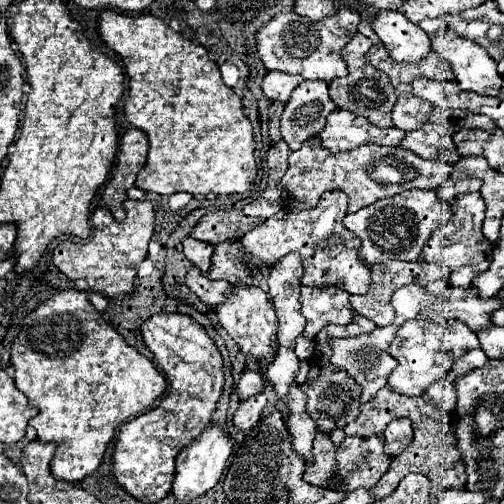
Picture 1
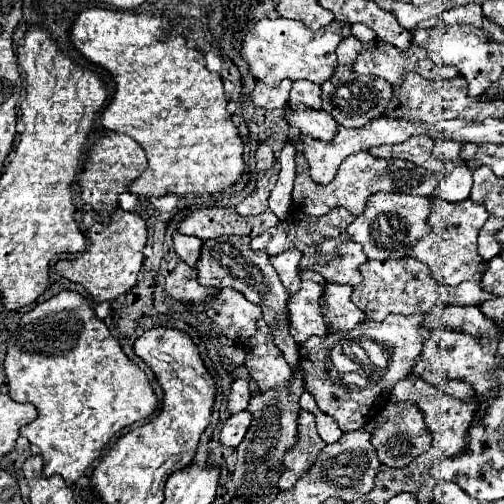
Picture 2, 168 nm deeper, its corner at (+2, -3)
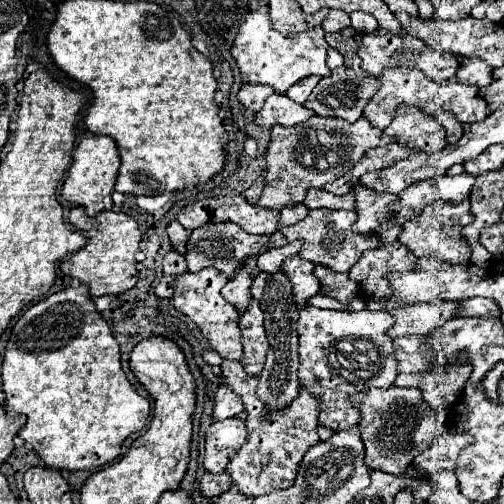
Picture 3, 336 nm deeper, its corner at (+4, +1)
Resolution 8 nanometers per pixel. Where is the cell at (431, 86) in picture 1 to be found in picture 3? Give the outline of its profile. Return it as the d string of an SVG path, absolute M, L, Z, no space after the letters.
M388 68L378 76L380 90L366 104L364 116L378 128L386 128L396 114L400 104L408 104L420 108L426 116L436 116L438 112L452 112L460 122L480 122L488 116L488 106L482 102L482 96L474 96L474 86L460 84L456 78L434 80L434 74L422 74L422 70L414 68Z

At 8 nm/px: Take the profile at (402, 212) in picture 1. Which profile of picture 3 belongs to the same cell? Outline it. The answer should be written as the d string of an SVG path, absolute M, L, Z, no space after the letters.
M356 184L354 190L356 190L354 212L358 214L358 220L352 224L352 230L364 236L378 236L380 246L396 242L402 232L402 226L394 222L390 204L394 204L398 196L388 192L376 192L360 184Z

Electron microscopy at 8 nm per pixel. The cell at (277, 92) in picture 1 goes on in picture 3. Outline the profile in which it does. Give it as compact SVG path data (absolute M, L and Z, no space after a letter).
M244 84L242 90L238 92L238 100L240 100L246 108L258 112L258 110L264 106L264 100L266 100L270 94L274 94L274 88L268 88L266 84Z

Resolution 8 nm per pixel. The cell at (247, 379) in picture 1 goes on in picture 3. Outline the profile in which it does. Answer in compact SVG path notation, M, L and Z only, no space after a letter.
M228 386L218 388L214 402L216 402L214 404L214 420L226 420L226 418L236 416L236 414L240 414L244 410L244 402Z

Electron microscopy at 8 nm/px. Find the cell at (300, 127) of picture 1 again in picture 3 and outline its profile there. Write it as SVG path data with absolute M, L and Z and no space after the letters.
M308 76L296 84L292 84L292 88L288 88L286 96L298 104L304 104L308 100L308 96L312 94L314 86L320 82L320 76Z

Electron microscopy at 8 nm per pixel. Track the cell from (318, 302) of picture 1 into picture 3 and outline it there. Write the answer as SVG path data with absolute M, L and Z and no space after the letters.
M292 256L288 260L284 260L282 270L286 272L286 276L292 282L292 292L294 292L294 302L298 310L304 310L304 306L308 306L310 298L316 296L320 292L320 282L318 278L312 274L314 264L302 260L300 256Z

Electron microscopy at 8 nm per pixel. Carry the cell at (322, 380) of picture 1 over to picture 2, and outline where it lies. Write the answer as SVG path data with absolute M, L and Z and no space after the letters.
M324 284L322 314L330 326L330 332L346 332L364 320L364 312L350 300L352 286L346 284Z

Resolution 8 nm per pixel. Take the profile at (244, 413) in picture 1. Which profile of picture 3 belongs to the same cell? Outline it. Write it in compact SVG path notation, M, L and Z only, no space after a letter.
M236 416L212 422L206 432L204 468L212 474L224 472L232 456L238 452L238 448L242 448L246 436L248 436L246 424Z

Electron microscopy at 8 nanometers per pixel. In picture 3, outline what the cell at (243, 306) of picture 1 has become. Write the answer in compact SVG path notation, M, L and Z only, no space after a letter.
M240 270L232 280L226 282L226 286L222 288L222 296L234 304L234 308L238 310L238 314L242 316L252 300L250 296L250 282L252 282L252 274L248 274L246 270Z

